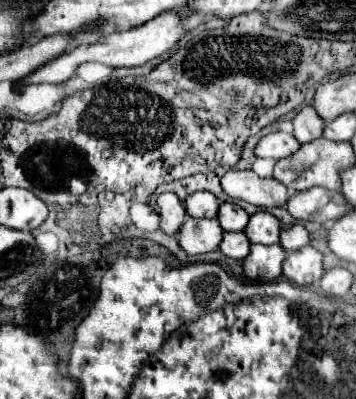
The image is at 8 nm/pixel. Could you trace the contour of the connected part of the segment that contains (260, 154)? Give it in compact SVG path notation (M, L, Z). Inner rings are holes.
M274 132L274 134L268 134L268 136L260 138L260 142L254 148L254 154L256 154L256 158L280 160L280 158L286 158L286 156L294 154L298 150L296 144L298 144L298 140L292 134Z

